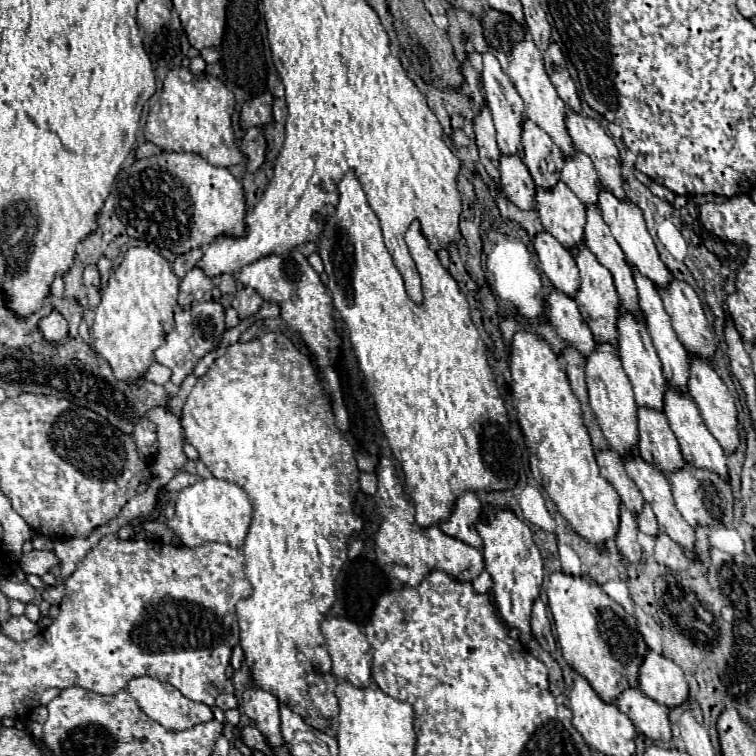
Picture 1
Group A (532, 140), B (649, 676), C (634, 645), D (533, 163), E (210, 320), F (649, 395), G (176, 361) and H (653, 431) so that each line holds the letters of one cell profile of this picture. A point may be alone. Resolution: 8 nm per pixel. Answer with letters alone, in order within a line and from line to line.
A D
B
C
E G
F
H

